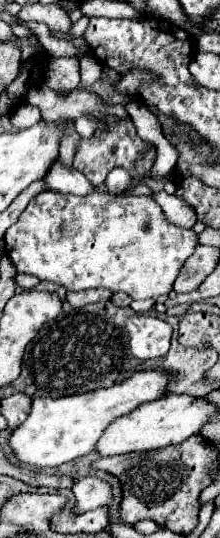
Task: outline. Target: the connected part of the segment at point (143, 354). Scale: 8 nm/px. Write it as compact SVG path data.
M133 315L127 319L129 347L137 359L161 357L169 351L171 325L149 315Z

